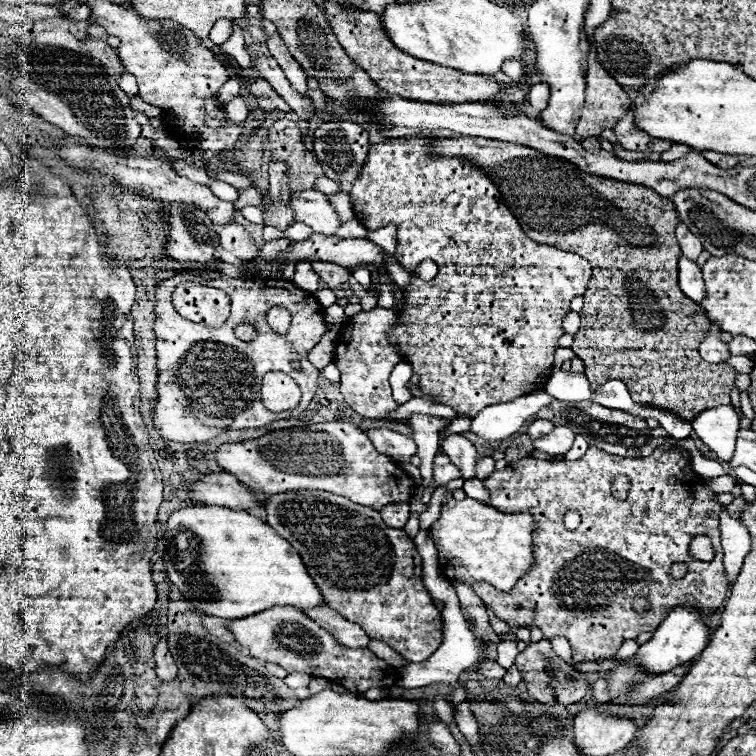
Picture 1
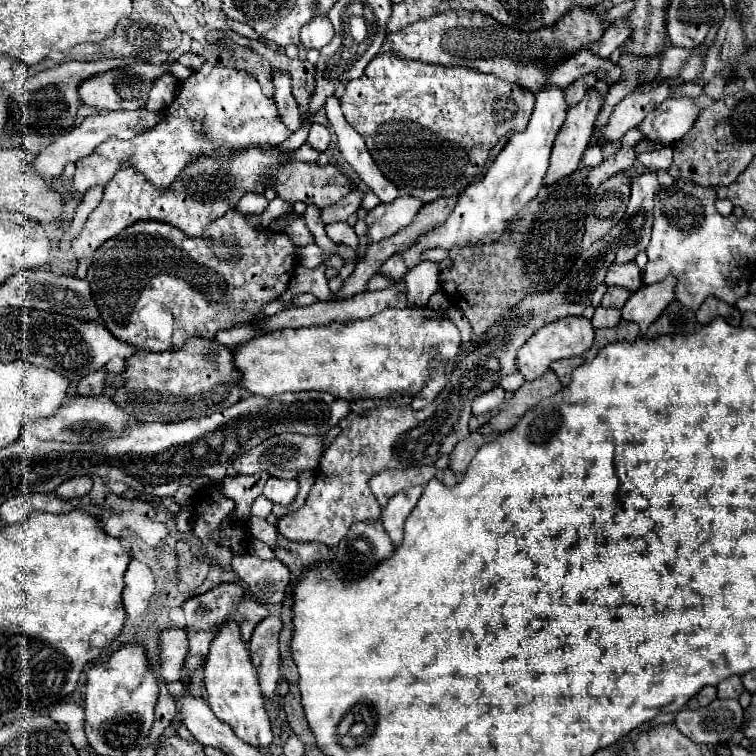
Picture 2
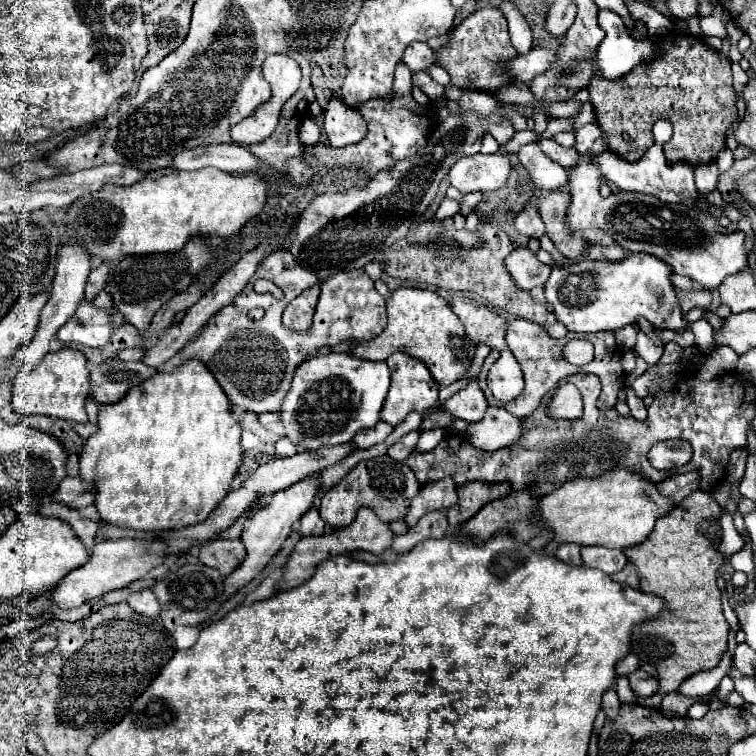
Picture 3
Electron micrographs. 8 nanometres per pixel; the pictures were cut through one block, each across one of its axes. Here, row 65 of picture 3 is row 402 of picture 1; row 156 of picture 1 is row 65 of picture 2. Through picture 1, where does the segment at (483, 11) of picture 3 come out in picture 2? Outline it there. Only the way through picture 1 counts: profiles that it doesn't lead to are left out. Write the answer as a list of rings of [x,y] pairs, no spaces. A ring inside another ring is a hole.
[[[396,52],[378,54],[366,66],[362,78],[348,82],[344,96],[340,98],[346,120],[364,138],[384,176],[396,184],[400,194],[410,194],[424,202],[434,202],[440,196],[454,196],[472,182],[478,182],[486,172],[490,150],[496,142],[500,152],[512,134],[526,130],[534,110],[534,100],[536,98],[530,90],[490,74],[462,66],[408,60]]]

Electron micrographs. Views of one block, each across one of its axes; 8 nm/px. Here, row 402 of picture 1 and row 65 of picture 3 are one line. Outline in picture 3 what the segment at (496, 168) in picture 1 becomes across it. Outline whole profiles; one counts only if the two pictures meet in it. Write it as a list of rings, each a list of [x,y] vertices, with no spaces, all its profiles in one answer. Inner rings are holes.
[[[680,32],[660,38],[658,58],[652,62],[636,66],[618,80],[618,84],[592,78],[588,92],[598,124],[606,134],[608,148],[632,162],[640,160],[654,144],[654,122],[668,120],[674,128],[672,138],[664,144],[668,162],[686,162],[692,166],[710,164],[726,146],[726,130],[736,120],[736,94],[732,88],[730,60],[720,58],[720,54],[700,38]],[[624,132],[630,136],[630,142],[624,142]]]

